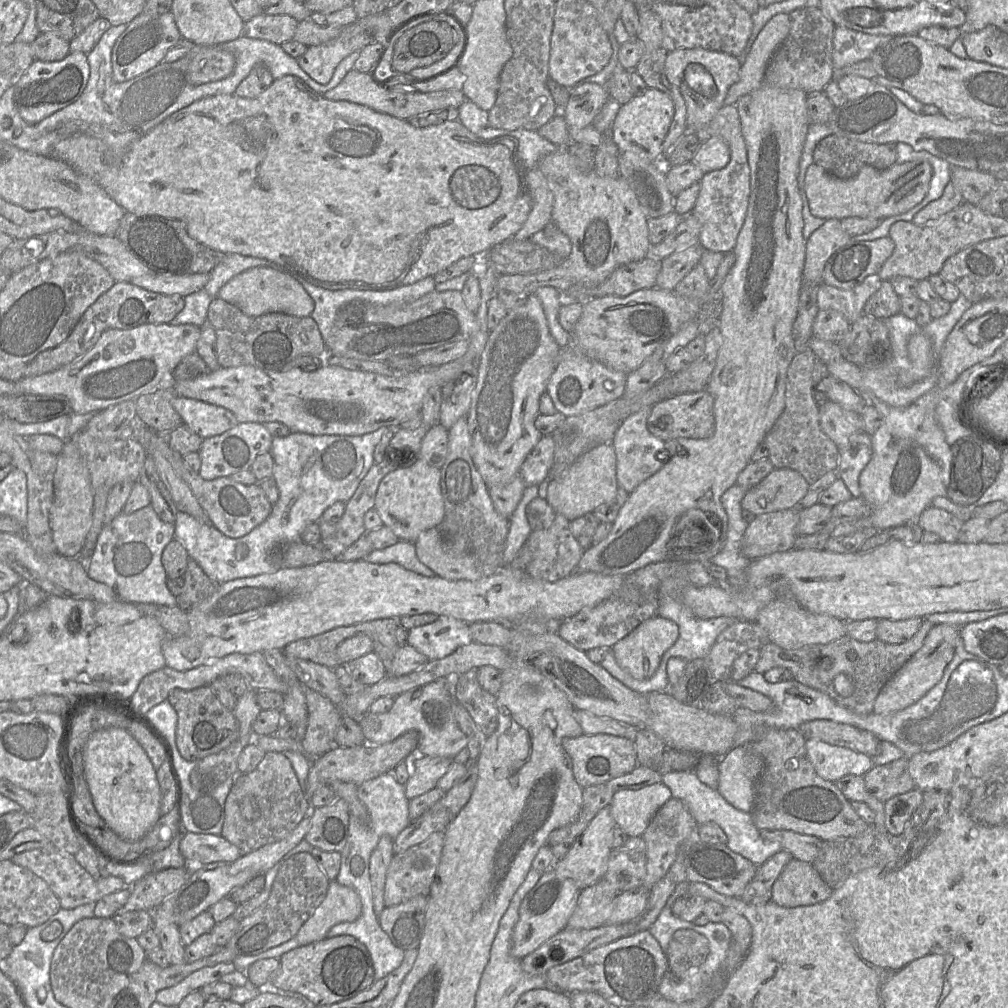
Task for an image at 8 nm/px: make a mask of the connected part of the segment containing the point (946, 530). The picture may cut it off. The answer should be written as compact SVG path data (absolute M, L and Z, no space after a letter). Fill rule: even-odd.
M933 506L926 508L916 519L924 532L932 532L939 536L940 541L956 543L958 534L964 524L953 514Z

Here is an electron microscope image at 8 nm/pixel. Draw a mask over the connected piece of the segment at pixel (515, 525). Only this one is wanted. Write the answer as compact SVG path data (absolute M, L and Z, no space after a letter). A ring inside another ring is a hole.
M527 486L515 511L508 518L508 534L503 553L503 565L509 565L533 531L526 516L526 507L538 497L538 486Z

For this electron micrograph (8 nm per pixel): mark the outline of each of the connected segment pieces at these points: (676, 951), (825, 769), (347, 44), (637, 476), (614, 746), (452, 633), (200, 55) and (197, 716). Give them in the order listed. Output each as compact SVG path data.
M692 929L677 930L666 950L668 968L674 973L685 973L705 962L709 951L709 942L703 935Z
M806 738L805 747L816 773L833 783L846 775L863 776L874 766L868 755L816 738Z
M356 21L344 26L337 38L318 46L309 46L302 56L295 59L299 67L315 82L327 84L345 57L361 51L373 41L374 37Z
M647 406L630 415L623 421L611 442L609 442L613 445L616 453L618 486L629 494L639 484L660 470L670 456L669 452L665 452L664 461L659 461L659 458L661 458L660 452L664 452L666 442L652 435L647 428L647 419L651 413L651 409L652 406Z
M582 734L577 737L565 737L562 746L572 760L573 775L582 787L588 787L617 778L631 772L639 762L631 736L610 734Z
M450 616L408 630L408 644L429 660L442 659L472 642L469 624Z
M195 45L190 54L186 73L189 84L197 86L228 77L235 68L234 55L218 46Z
M209 686L192 690L174 689L170 691L167 700L177 713L175 744L186 761L199 761L218 754L238 739L238 720L214 695Z

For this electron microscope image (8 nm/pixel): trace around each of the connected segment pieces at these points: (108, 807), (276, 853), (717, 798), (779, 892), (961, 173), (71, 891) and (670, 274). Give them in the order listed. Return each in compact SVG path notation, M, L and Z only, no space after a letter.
M122 728L95 731L84 751L84 778L107 827L126 841L143 838L161 817L156 770L142 746Z
M312 811L306 819L298 824L292 833L283 840L267 844L229 864L229 873L237 874L243 870L251 870L264 874L271 869L283 856L301 842L311 826Z
M694 770L663 773L662 783L670 789L672 797L680 799L686 805L698 825L707 822L718 824L727 836L727 846L756 866L762 865L775 853L782 850L780 843L762 838L760 830L754 824L751 813L734 808L716 789L702 783Z
M792 858L773 885L771 901L785 908L818 904L828 899L833 889L822 879L811 863Z
M952 167L951 182L959 190L965 202L976 205L993 188L997 179L987 172Z
M51 843L41 848L18 853L11 858L11 861L42 878L57 896L63 909L73 909L83 904L95 903L102 897L126 886L118 877L93 877L77 863L74 856L60 851Z
M699 243L680 249L663 259L655 287L674 290L678 283L699 263L702 250L703 247Z

